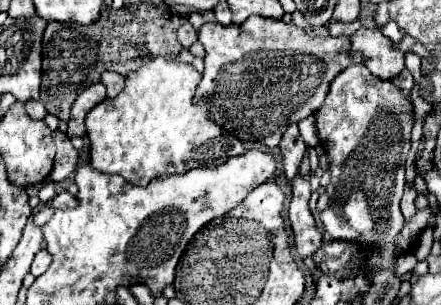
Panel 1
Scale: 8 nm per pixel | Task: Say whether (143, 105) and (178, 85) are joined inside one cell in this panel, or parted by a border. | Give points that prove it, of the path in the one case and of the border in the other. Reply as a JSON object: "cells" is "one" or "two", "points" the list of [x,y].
{"cells":"one","points":[[160,97]]}

